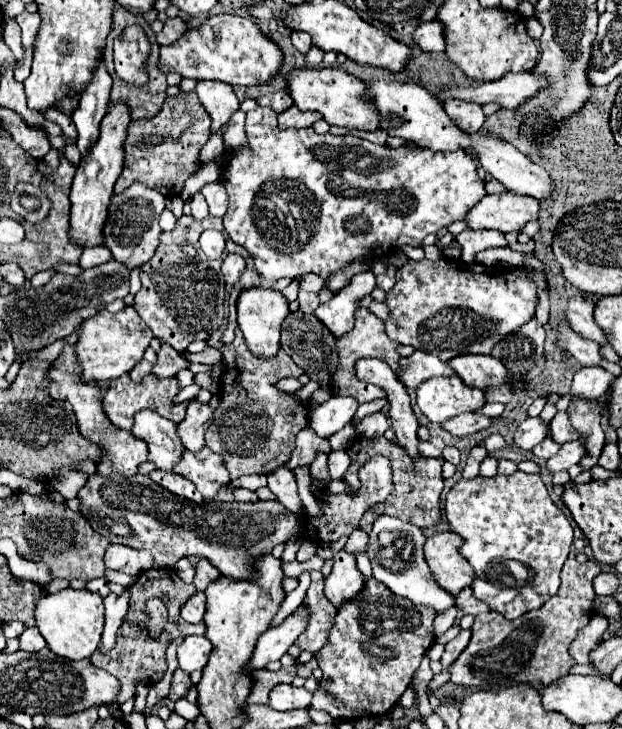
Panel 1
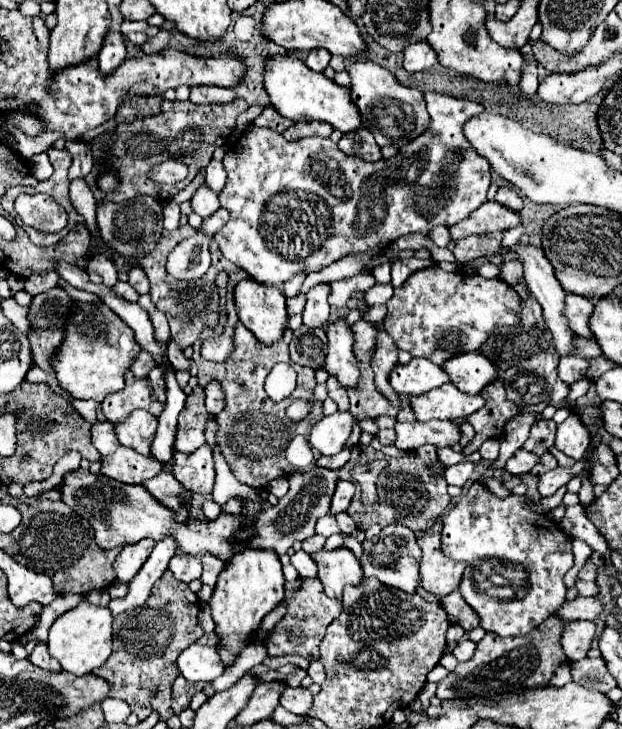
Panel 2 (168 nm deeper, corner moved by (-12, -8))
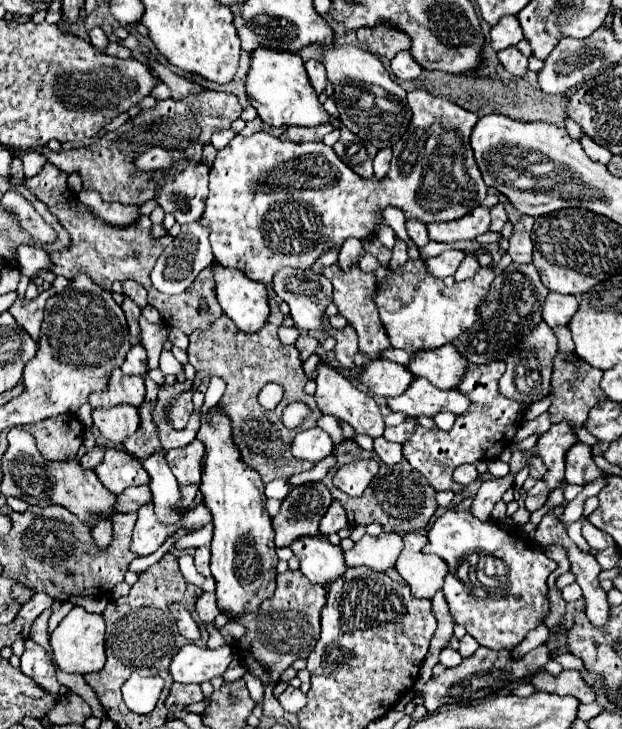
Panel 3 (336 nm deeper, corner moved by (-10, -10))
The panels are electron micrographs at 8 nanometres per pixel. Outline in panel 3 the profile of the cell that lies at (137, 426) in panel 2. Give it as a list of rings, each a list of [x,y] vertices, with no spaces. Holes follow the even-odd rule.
[[[118,404],[114,408],[94,408],[92,422],[104,438],[120,444],[126,436],[136,432],[140,418],[138,408],[130,404]]]

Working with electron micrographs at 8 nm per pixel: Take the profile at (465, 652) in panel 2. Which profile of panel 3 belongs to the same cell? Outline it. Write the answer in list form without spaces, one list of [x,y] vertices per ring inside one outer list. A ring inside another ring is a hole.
[[[444,648],[442,652],[440,652],[440,664],[444,664],[444,666],[458,666],[462,662],[462,656],[456,652],[456,650],[452,650],[452,648]]]

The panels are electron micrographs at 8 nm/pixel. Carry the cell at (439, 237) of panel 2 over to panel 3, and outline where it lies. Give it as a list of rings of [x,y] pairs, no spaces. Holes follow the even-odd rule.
[[[408,218],[408,220],[406,220],[406,232],[408,232],[410,240],[412,240],[418,248],[422,248],[422,246],[426,246],[426,244],[430,242],[428,232],[426,232],[426,224],[420,222],[418,218]]]

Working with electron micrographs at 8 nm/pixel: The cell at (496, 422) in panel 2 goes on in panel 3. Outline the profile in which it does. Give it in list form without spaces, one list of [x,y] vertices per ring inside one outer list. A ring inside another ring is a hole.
[[[494,360],[490,364],[468,364],[466,374],[462,376],[458,384],[458,392],[466,394],[470,400],[470,408],[462,414],[456,416],[454,426],[448,432],[442,430],[428,430],[418,426],[414,430],[414,436],[402,444],[404,458],[430,482],[430,486],[438,490],[450,490],[460,494],[466,486],[456,484],[452,478],[452,472],[460,464],[476,462],[476,460],[494,460],[506,450],[522,426],[522,416],[524,416],[524,406],[518,404],[516,400],[508,400],[498,392],[498,380],[504,374],[506,364],[502,360]]]

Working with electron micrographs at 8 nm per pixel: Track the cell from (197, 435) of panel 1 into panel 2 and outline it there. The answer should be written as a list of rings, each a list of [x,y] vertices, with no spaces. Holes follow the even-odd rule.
[[[202,386],[194,388],[192,394],[186,398],[186,408],[180,412],[178,418],[178,432],[176,432],[176,450],[192,454],[200,446],[206,444],[206,426],[212,420],[204,406],[204,390]]]

